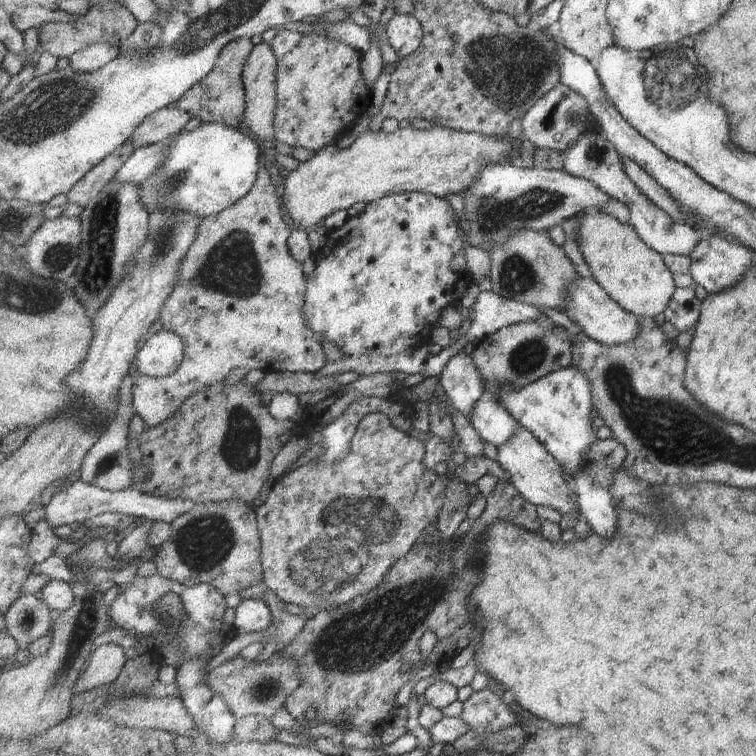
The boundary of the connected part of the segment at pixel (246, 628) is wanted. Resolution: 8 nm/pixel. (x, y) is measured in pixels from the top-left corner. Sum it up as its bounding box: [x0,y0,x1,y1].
[232,599,272,633]

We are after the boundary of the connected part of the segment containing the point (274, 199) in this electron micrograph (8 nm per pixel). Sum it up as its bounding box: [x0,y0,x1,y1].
[131,146,328,427]

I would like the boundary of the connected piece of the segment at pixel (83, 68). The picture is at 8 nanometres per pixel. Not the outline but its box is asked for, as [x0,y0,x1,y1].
[69,43,121,73]

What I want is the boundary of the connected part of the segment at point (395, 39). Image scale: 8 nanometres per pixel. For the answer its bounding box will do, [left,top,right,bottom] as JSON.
[387,14,424,58]

